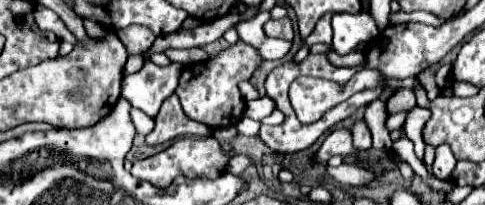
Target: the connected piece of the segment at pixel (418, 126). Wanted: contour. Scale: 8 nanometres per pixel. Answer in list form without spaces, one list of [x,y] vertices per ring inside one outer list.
[[[415,107],[408,111],[407,118],[404,123],[404,131],[406,136],[412,140],[414,151],[417,157],[423,161],[425,143],[422,138],[422,130],[424,124],[430,118],[431,112],[428,109],[415,110]]]

